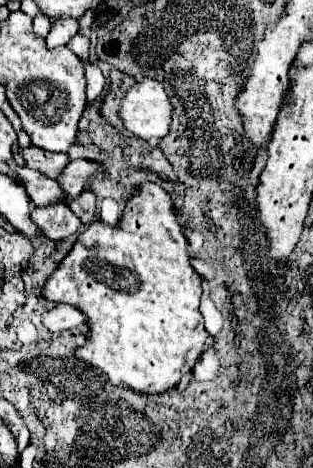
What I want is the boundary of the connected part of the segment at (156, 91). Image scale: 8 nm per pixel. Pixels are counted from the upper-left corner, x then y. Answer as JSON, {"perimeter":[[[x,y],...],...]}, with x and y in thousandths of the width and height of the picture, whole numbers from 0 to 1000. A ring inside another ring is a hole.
{"perimeter":[[[454,165],[435,182],[403,190],[377,250],[428,293],[460,301],[518,297],[537,288],[550,259],[550,220],[511,173]]]}

